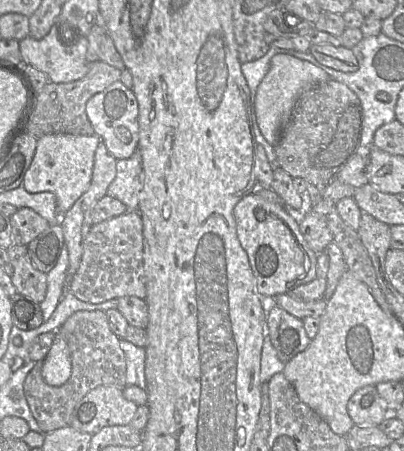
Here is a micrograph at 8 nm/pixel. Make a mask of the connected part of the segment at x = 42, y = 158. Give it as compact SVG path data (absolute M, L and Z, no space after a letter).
M49 134L37 139L36 150L30 167L26 171L22 186L29 193L44 191L52 192L57 199L57 224L62 223L65 213L88 189L93 173L95 151L101 139L93 134L91 136L73 134Z

